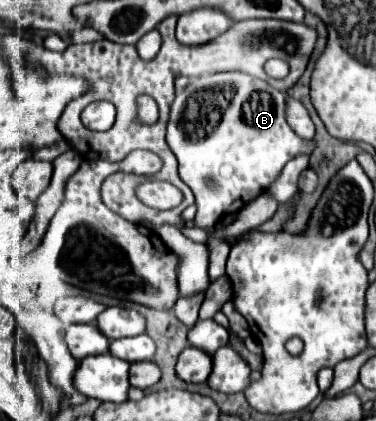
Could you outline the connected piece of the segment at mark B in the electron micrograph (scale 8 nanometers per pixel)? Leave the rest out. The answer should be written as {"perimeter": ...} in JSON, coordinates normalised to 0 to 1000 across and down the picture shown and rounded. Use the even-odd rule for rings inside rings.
{"perimeter":[[[585,171],[516,185],[489,214],[468,219],[441,295],[441,337],[473,375],[479,423],[505,442],[521,466],[521,542],[569,542],[596,513],[633,504],[670,480],[697,451],[707,451],[745,413],[755,390],[803,361],[830,361],[835,342],[809,337],[761,290],[761,223],[723,209],[691,185],[670,185],[649,171]],[[548,257],[596,257],[585,285],[548,318]]]}

